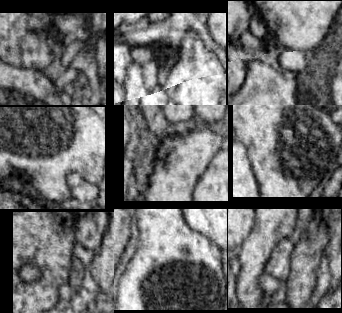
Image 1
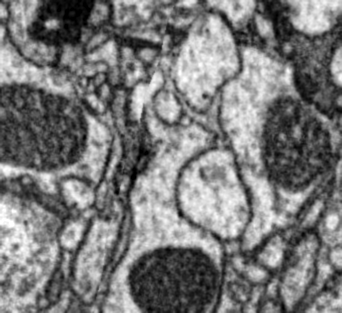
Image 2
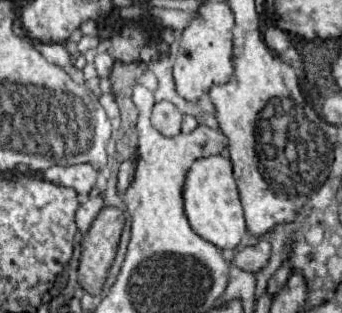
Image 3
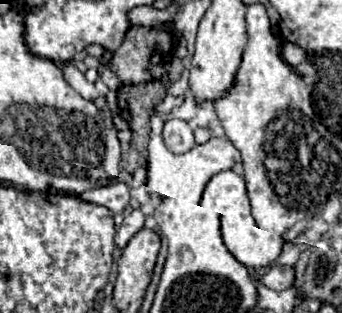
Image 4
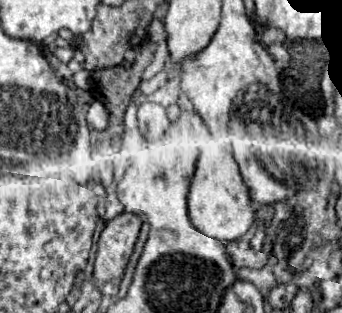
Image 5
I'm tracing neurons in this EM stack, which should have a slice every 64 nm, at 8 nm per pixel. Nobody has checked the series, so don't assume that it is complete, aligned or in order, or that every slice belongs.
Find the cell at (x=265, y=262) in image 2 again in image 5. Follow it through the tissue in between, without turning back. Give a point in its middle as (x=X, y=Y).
(x=242, y=257)

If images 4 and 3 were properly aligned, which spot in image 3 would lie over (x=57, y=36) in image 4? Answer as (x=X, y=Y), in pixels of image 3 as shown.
(x=47, y=19)

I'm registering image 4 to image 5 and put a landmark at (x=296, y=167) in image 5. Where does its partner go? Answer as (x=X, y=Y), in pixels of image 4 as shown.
(x=309, y=191)

